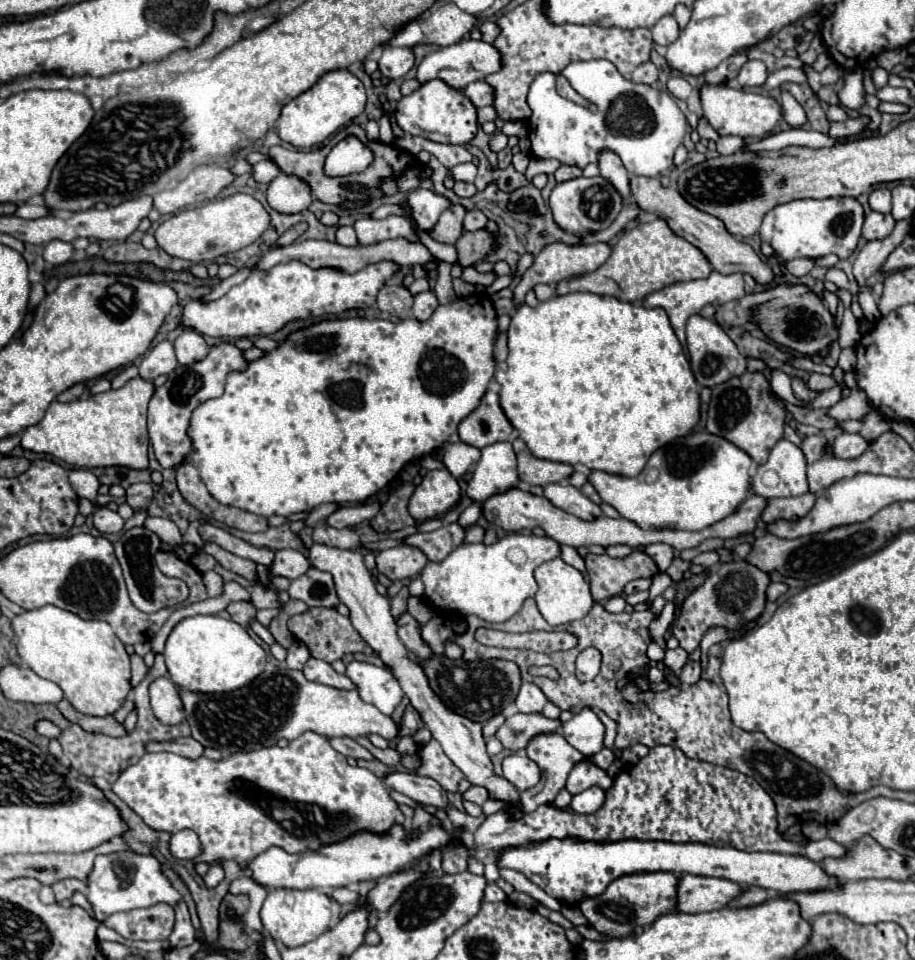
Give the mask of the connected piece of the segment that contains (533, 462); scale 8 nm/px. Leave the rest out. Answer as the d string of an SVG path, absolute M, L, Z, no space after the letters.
M516 438L512 444L514 444L514 452L518 456L518 478L522 482L546 486L546 484L554 484L554 482L564 482L572 474L570 464L542 460L542 458L532 456L522 438Z

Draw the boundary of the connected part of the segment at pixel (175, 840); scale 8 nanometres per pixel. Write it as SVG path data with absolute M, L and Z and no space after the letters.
M180 830L170 836L170 854L176 858L192 860L200 852L200 840L194 830Z

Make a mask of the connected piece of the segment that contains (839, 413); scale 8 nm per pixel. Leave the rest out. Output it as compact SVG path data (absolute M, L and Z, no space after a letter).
M852 388L848 398L842 398L838 404L834 404L828 410L828 416L836 418L836 420L856 420L856 418L862 418L864 414L868 414L870 410L872 410L872 406L868 402L866 392L862 392L860 388Z

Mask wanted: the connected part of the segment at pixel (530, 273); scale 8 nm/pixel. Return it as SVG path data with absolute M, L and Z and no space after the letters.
M556 242L556 244L546 246L534 258L534 264L524 272L522 282L514 290L514 296L512 298L500 298L494 302L497 315L511 315L514 307L523 303L526 292L532 290L532 286L536 286L536 284L558 284L560 280L580 276L586 272L594 272L596 268L600 268L608 260L608 256L610 256L610 246L604 242L596 242L596 244L588 244L588 246L572 246L572 244Z

